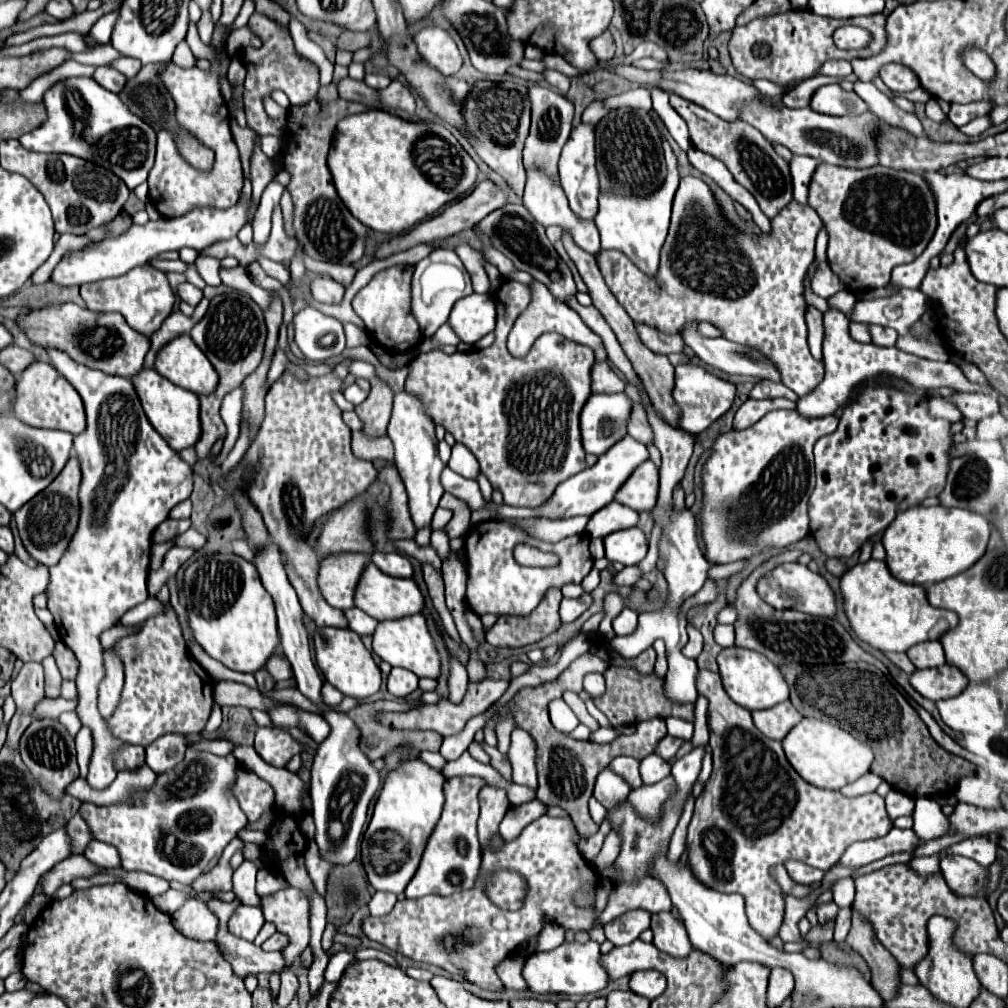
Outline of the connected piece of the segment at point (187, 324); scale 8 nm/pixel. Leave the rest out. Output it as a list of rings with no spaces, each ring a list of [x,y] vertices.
[[[180,311],[174,313],[174,315],[170,315],[170,317],[162,323],[162,327],[160,327],[156,333],[152,333],[152,337],[150,337],[150,339],[152,339],[152,347],[150,347],[148,355],[146,355],[144,367],[152,369],[152,367],[154,367],[154,357],[156,357],[156,353],[158,353],[158,349],[164,347],[170,339],[174,339],[174,337],[178,337],[178,335],[182,335],[182,333],[188,333],[192,327],[194,327],[192,319],[186,317],[186,315],[182,315]]]

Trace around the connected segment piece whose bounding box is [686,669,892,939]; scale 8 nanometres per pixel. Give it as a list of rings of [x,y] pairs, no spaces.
[[[700,669],[696,675],[696,689],[708,699],[708,727],[714,769],[712,775],[696,799],[694,817],[688,827],[688,863],[696,877],[708,887],[722,893],[740,893],[746,901],[746,915],[750,925],[764,937],[778,935],[784,917],[784,895],[778,883],[770,877],[770,865],[796,859],[816,869],[828,871],[838,863],[848,845],[856,841],[884,837],[892,829],[892,821],[884,807],[884,797],[878,793],[866,793],[860,797],[844,797],[840,791],[824,791],[808,785],[788,763],[782,743],[764,737],[752,723],[750,711],[736,705],[722,689],[720,675],[708,669]]]

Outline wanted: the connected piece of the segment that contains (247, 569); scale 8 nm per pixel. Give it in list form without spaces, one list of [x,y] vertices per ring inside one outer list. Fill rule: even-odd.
[[[232,553],[194,559],[184,571],[184,597],[194,639],[216,661],[232,671],[256,673],[280,645],[274,601],[264,589],[254,563]]]

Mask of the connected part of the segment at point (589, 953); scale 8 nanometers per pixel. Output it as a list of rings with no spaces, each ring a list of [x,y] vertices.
[[[576,941],[562,943],[554,951],[534,953],[528,957],[522,973],[524,973],[524,979],[528,981],[528,987],[540,995],[548,995],[548,993],[566,995],[566,997],[594,995],[594,993],[602,991],[610,981],[606,969],[600,965],[600,947],[594,941],[588,941],[584,945],[580,945]]]

